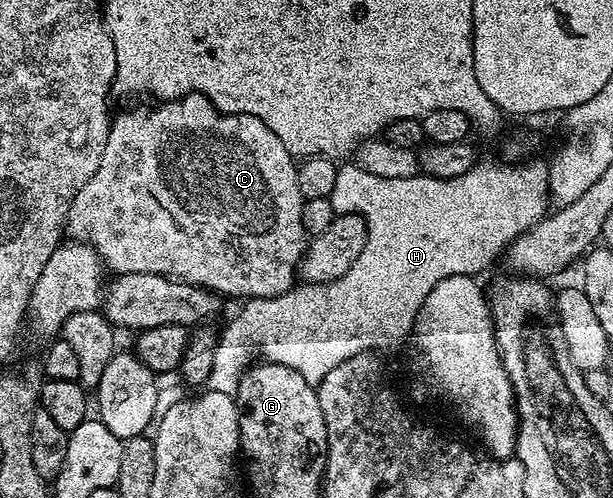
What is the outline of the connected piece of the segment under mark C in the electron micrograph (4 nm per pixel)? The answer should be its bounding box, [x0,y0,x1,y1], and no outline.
[66,92,309,300]

